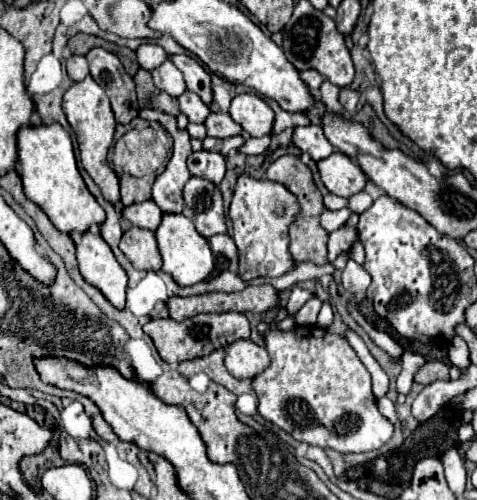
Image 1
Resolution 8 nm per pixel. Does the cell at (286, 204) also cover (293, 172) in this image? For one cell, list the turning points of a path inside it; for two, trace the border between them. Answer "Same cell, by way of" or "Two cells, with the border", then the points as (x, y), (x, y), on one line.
Two cells, with the border (264, 178), (283, 184), (295, 195), (296, 200), (299, 202), (299, 214), (289, 227), (289, 251), (291, 259), (295, 264)

